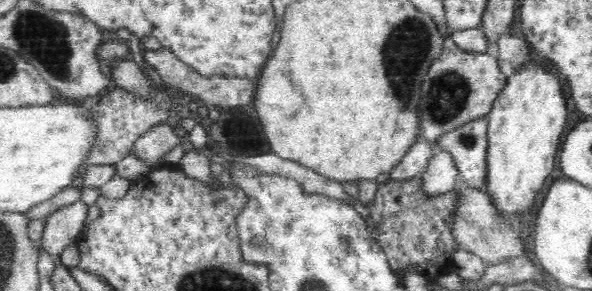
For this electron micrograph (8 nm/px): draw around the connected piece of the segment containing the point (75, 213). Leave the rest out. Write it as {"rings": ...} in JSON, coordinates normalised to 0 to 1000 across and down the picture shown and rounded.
{"rings":[[[135,687],[73,749],[78,777],[69,797],[68,859],[83,873],[100,924],[105,924],[101,897],[105,859],[132,825],[147,735],[149,708]]]}

